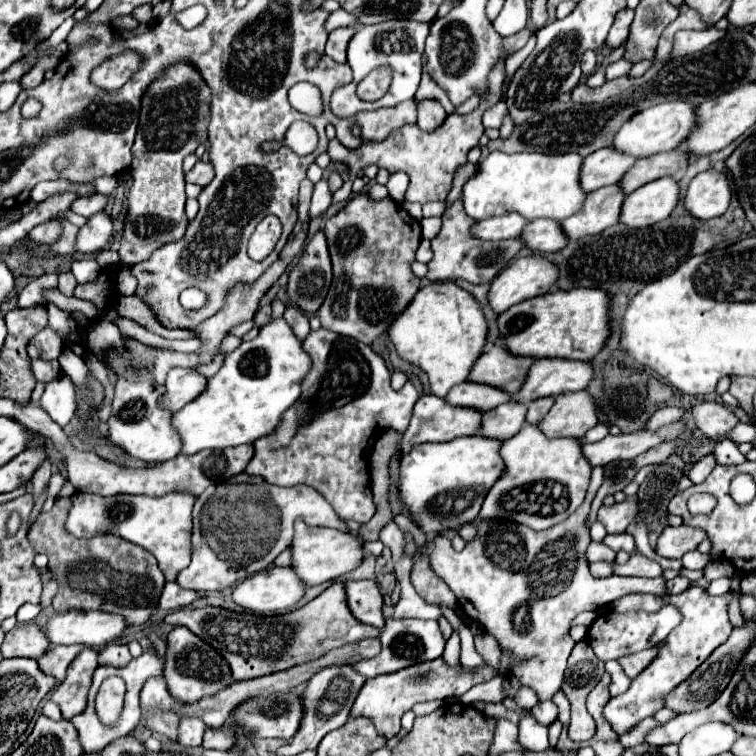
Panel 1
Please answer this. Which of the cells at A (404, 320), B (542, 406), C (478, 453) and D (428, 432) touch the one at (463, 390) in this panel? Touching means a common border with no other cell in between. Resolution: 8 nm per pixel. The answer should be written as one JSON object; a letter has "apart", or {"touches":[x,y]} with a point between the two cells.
{"A":{"touches":[455,385]},"B":"apart","C":"apart","D":{"touches":[463,406]}}

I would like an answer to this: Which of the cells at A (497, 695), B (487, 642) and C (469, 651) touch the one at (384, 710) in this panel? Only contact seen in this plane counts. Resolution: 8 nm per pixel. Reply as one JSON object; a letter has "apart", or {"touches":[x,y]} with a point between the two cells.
{"A":{"touches":[477,684]},"B":{"touches":[492,666]},"C":{"touches":[473,667]}}

